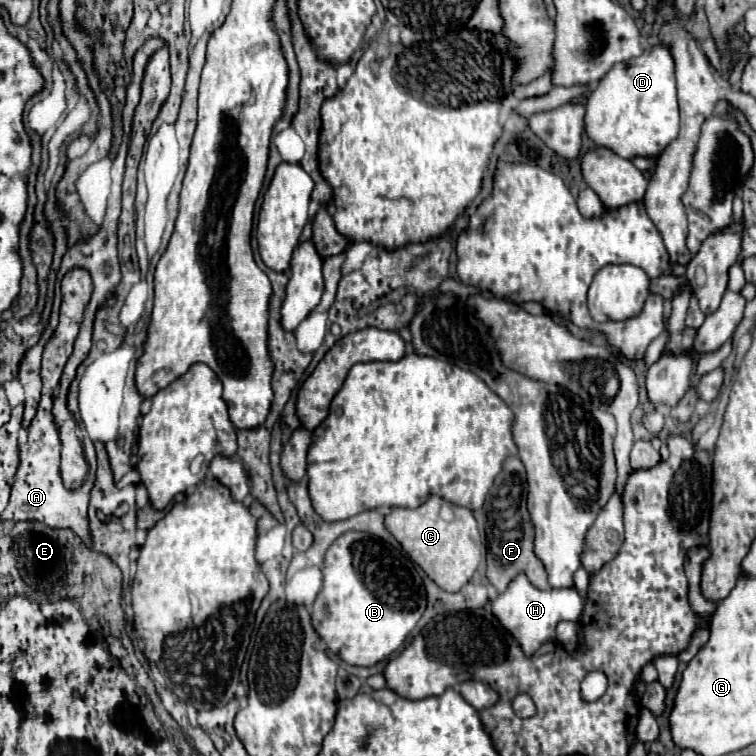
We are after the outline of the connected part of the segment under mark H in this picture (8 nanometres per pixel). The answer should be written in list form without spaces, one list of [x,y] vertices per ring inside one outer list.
[[[521,572],[515,576],[515,580],[507,586],[505,592],[501,592],[493,600],[493,614],[499,618],[499,622],[513,634],[513,638],[521,644],[525,654],[533,654],[543,642],[555,638],[555,626],[559,620],[573,620],[577,622],[583,612],[583,598],[573,588],[547,588],[539,590],[535,588],[529,578]]]

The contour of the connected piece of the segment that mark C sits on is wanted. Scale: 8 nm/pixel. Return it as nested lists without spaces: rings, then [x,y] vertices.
[[[431,496],[419,508],[393,508],[385,516],[385,528],[395,536],[403,550],[425,570],[443,590],[459,592],[475,574],[479,562],[486,562],[487,548],[479,538],[475,516],[469,508],[455,506],[441,496]]]

